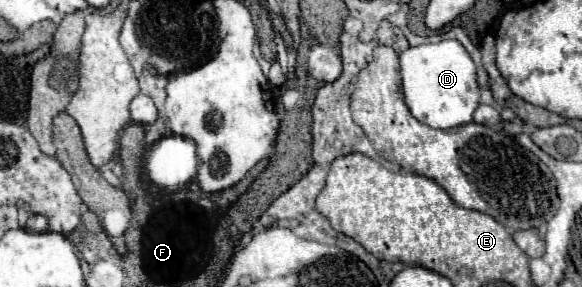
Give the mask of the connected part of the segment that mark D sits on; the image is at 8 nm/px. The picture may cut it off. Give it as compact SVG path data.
M448 39L408 47L404 53L400 53L400 69L406 107L418 121L434 129L450 129L472 121L472 113L480 99L476 67L468 51L458 41Z

